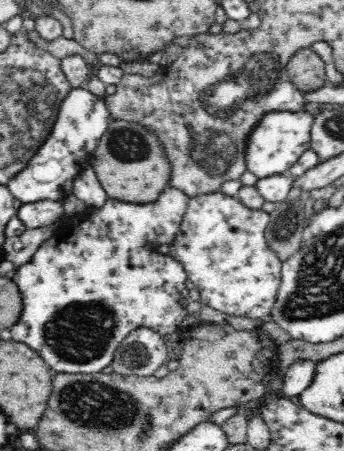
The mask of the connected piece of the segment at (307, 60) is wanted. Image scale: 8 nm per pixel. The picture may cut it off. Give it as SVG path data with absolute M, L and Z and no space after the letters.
M311 48L299 50L285 67L287 76L303 93L326 85L326 65Z

